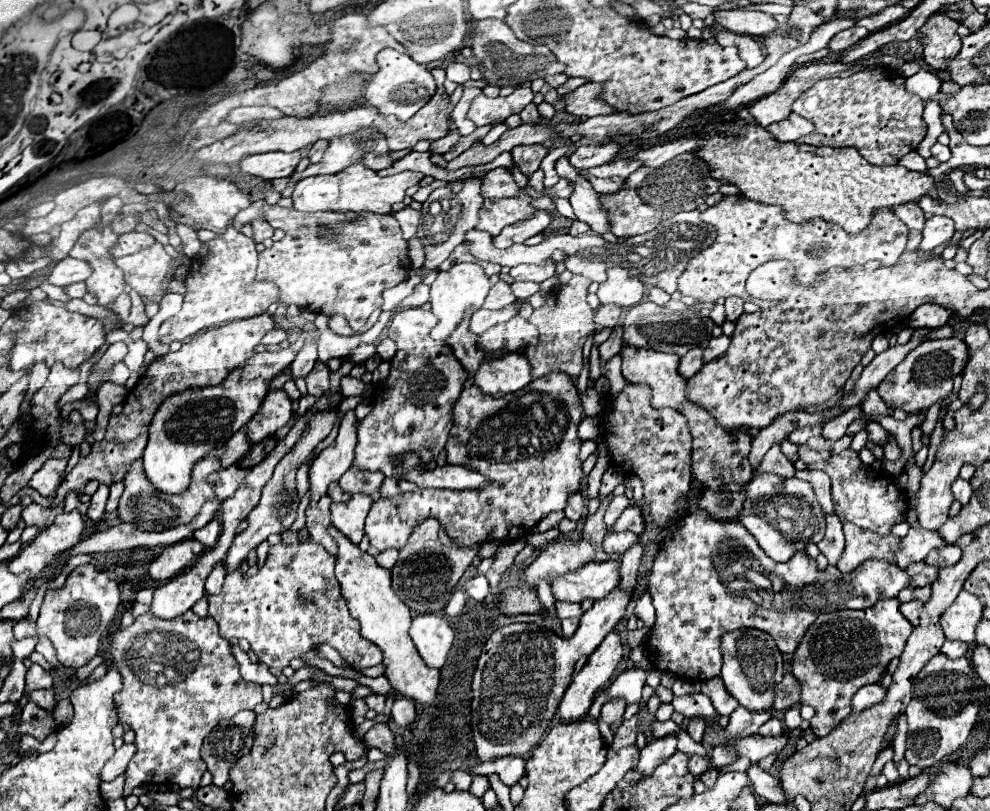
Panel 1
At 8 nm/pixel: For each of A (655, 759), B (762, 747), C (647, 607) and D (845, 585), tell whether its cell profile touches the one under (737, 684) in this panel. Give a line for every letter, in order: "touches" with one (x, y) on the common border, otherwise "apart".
A: apart
B: apart
C: apart
D: touches (746, 628)

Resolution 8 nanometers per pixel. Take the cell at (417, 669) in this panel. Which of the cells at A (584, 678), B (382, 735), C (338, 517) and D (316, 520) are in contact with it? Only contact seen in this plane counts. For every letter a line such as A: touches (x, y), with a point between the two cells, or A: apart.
A: apart
B: apart
C: touches (343, 534)
D: touches (332, 538)

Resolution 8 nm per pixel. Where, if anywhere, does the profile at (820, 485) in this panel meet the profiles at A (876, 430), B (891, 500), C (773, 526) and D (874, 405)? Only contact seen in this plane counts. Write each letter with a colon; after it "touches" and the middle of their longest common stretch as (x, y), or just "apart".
A: apart
B: touches (830, 485)
C: touches (812, 492)
D: apart

